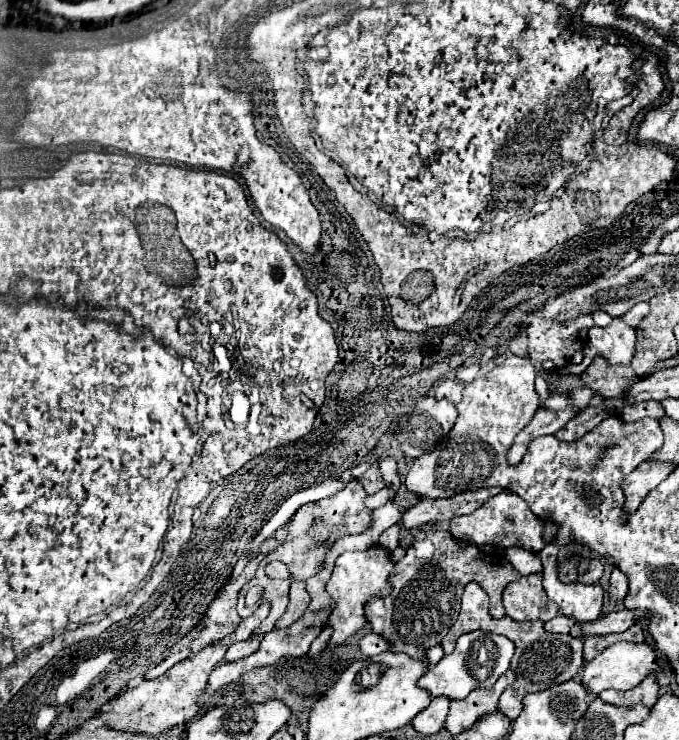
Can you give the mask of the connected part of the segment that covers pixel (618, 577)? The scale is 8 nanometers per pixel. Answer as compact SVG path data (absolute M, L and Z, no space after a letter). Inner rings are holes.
M613 569L611 573L611 587L609 587L609 593L611 593L611 599L617 601L617 599L623 599L627 595L627 589L629 589L629 579L627 575L623 575L621 569Z

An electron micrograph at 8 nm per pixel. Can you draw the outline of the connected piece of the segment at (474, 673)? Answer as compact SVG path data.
M471 631L457 639L453 653L445 655L437 665L429 667L429 671L417 683L421 689L429 691L431 697L449 697L449 699L465 699L473 689L493 687L495 681L509 669L509 661L513 657L513 641L503 635Z

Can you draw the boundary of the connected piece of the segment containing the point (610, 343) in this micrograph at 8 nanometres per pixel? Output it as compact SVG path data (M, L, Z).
M613 319L607 327L591 327L589 343L597 349L597 355L609 363L631 363L635 351L635 329L621 319Z

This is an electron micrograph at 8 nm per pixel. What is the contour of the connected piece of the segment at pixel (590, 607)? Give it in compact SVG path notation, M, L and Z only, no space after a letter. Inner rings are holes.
M546 545L539 551L543 561L543 589L547 597L559 607L559 611L567 617L575 617L579 623L595 621L601 613L605 591L599 583L583 585L583 583L561 583L557 573L559 546Z

